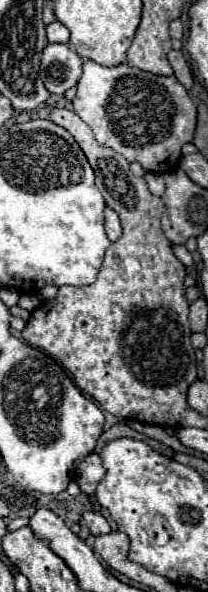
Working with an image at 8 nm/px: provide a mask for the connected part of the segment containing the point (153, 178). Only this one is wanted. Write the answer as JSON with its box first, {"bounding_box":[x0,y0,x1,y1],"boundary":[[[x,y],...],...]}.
{"bounding_box":[145,173,165,197],"boundary":[[[147,173],[145,175],[145,181],[149,185],[149,191],[157,197],[163,197],[165,195],[165,181],[163,181],[163,175],[159,173]]]}

